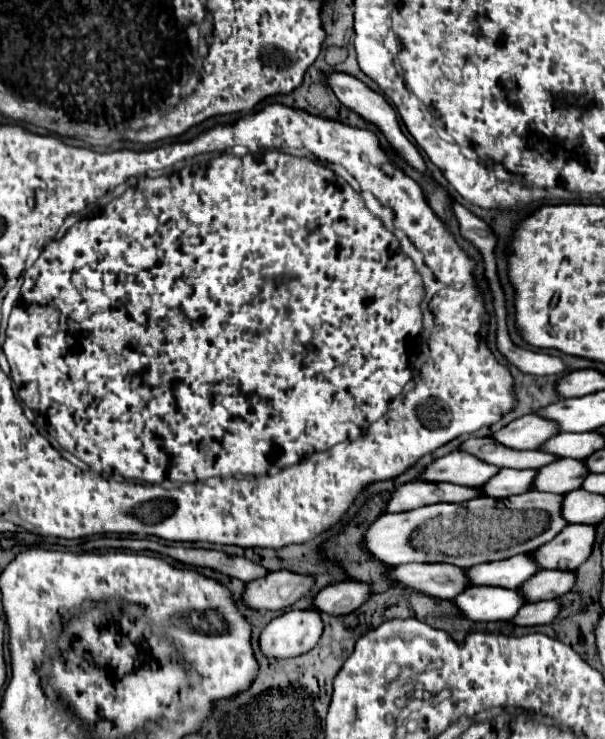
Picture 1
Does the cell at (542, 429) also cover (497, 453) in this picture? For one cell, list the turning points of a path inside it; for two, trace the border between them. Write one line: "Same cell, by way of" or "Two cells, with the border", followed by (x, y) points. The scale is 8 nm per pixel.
Two cells, with the border (492, 436), (499, 444), (503, 444), (503, 446), (508, 446), (511, 448), (521, 450), (540, 449)

